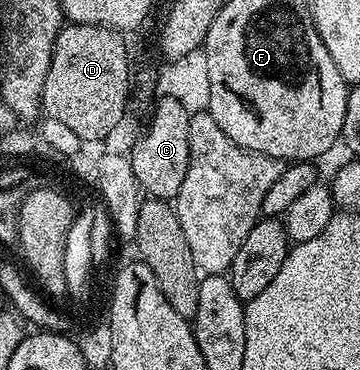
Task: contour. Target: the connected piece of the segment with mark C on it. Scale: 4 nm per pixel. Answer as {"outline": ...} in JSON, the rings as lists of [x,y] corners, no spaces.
{"outline":[[[164,94],[159,100],[151,110],[147,131],[134,139],[129,157],[133,164],[133,176],[137,176],[144,195],[174,200],[177,192],[181,192],[185,172],[189,172],[189,120],[192,113],[171,95]]]}

